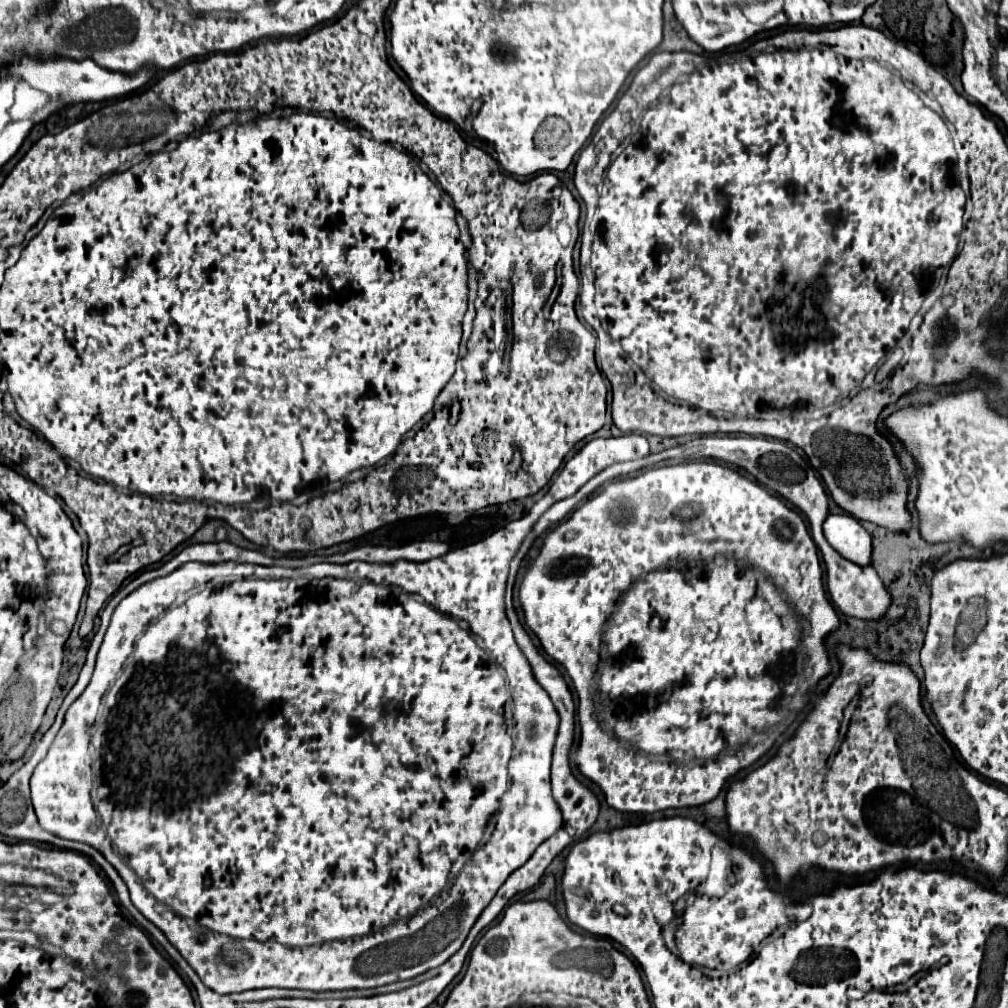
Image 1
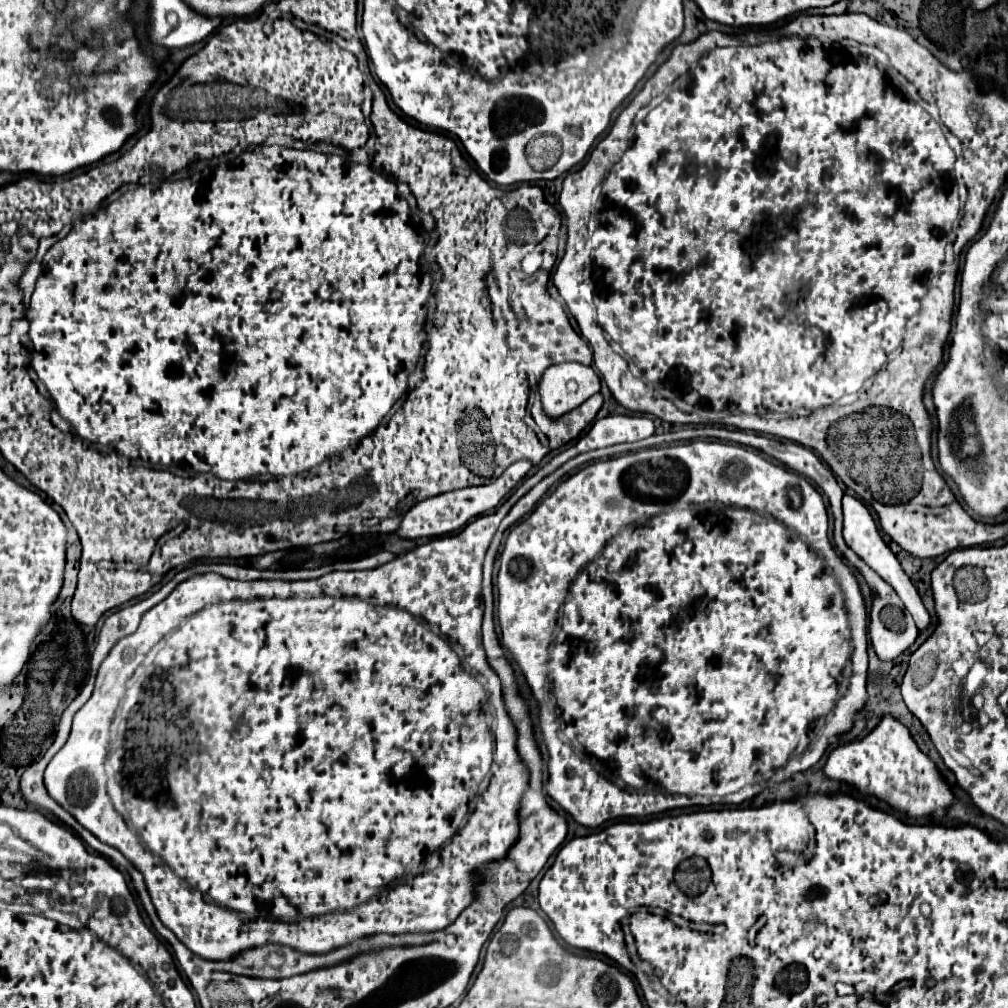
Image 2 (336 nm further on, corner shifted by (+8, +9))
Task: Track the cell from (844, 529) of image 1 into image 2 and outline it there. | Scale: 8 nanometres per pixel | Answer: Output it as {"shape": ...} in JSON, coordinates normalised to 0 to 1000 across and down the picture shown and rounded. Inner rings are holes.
{"shape":[[[837,492],[837,494],[835,494],[835,506],[837,506],[837,536],[839,536],[839,540],[841,540],[871,571],[875,571],[875,573],[889,585],[889,589],[893,591],[893,595],[897,597],[897,601],[901,603],[901,607],[905,609],[909,621],[911,621],[913,625],[921,623],[923,611],[921,611],[921,607],[919,607],[919,603],[917,603],[917,599],[915,599],[915,595],[913,595],[913,591],[911,591],[911,585],[907,583],[907,579],[903,577],[903,573],[897,569],[897,565],[895,565],[895,562],[893,562],[891,554],[885,550],[885,546],[883,546],[883,544],[879,542],[879,538],[875,536],[875,532],[873,532],[873,528],[871,528],[871,522],[869,522],[869,518],[865,516],[865,512],[863,512],[859,500],[857,500],[855,496],[851,496],[851,494]]]}

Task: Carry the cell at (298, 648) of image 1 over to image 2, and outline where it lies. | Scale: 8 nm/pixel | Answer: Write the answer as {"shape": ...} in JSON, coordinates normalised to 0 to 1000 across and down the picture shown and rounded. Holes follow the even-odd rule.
{"shape":[[[641,413],[595,415],[569,442],[562,444],[560,448],[550,452],[544,460],[540,460],[534,468],[523,473],[518,478],[518,482],[513,483],[512,488],[490,510],[480,510],[468,516],[454,532],[431,534],[425,540],[415,542],[413,546],[407,546],[405,550],[393,552],[389,558],[375,562],[371,565],[359,565],[359,567],[331,565],[329,569],[321,569],[313,575],[290,575],[290,577],[288,575],[238,577],[238,575],[222,573],[218,569],[198,569],[198,571],[190,571],[179,577],[169,587],[167,593],[163,593],[151,605],[141,609],[135,629],[127,629],[127,633],[119,633],[115,641],[111,641],[111,645],[107,647],[107,653],[103,653],[103,657],[99,659],[95,681],[93,681],[89,694],[75,706],[73,716],[71,716],[71,726],[65,738],[56,746],[56,750],[50,754],[44,766],[44,780],[48,788],[63,804],[67,804],[85,823],[89,823],[99,835],[119,843],[141,865],[147,887],[151,891],[151,897],[161,917],[169,921],[185,940],[188,940],[194,948],[202,952],[214,952],[214,954],[232,952],[236,946],[250,942],[252,938],[264,938],[264,937],[280,937],[300,946],[325,946],[337,938],[349,937],[353,933],[359,933],[371,927],[407,927],[407,925],[440,923],[456,909],[460,901],[464,901],[472,893],[474,863],[484,857],[500,853],[504,845],[508,843],[510,835],[514,835],[516,790],[520,790],[520,784],[524,784],[524,760],[520,760],[520,756],[516,756],[516,748],[512,748],[512,720],[508,720],[508,714],[504,712],[504,706],[500,704],[496,673],[492,673],[492,667],[484,661],[484,655],[480,653],[480,643],[476,641],[476,617],[480,609],[476,581],[478,581],[480,550],[498,514],[504,510],[504,506],[538,474],[548,470],[548,466],[556,464],[560,458],[563,458],[565,454],[577,448],[601,444],[601,442],[615,440],[615,438],[631,438],[647,431],[649,431],[649,419]],[[290,589],[298,589],[298,591],[312,589],[312,591],[298,593]],[[325,589],[357,589],[357,593],[355,591],[325,591]],[[268,591],[276,591],[276,593],[268,593]],[[226,593],[234,593],[234,595],[226,595]],[[236,593],[248,593],[248,595],[236,595]],[[361,593],[373,595],[373,597],[365,597]],[[220,595],[226,595],[226,597],[220,597]],[[210,597],[212,601],[202,601]],[[377,597],[391,599],[391,601],[381,601]],[[425,617],[435,619],[437,625],[448,635],[448,639],[444,637],[442,631],[433,629]],[[167,627],[171,629],[163,633]],[[452,639],[458,641],[462,661],[470,669],[476,669],[480,673],[484,688],[480,688],[480,683],[476,681],[476,677],[472,677],[472,671],[460,665],[460,661],[456,661],[456,651],[448,643]],[[133,663],[135,664],[131,670]],[[238,681],[246,681],[246,685],[232,687]],[[137,687],[141,688],[137,696],[134,696],[134,688]],[[484,690],[486,690],[486,696],[484,696]],[[486,698],[488,698],[488,706],[486,706]],[[198,704],[200,706],[204,704],[202,708],[206,708],[202,716],[198,716],[198,710],[202,710],[198,708]],[[151,706],[167,706],[165,732],[161,732],[157,726],[159,722],[153,720],[155,710]],[[488,710],[490,710],[490,716],[488,716]],[[190,712],[194,712],[194,716],[190,716]],[[488,742],[490,742],[490,756],[488,756]],[[108,747],[113,752],[108,752]],[[112,761],[114,765],[111,764]],[[113,770],[119,773],[105,773],[113,772]],[[200,813],[208,813],[208,815],[200,815]]]}

